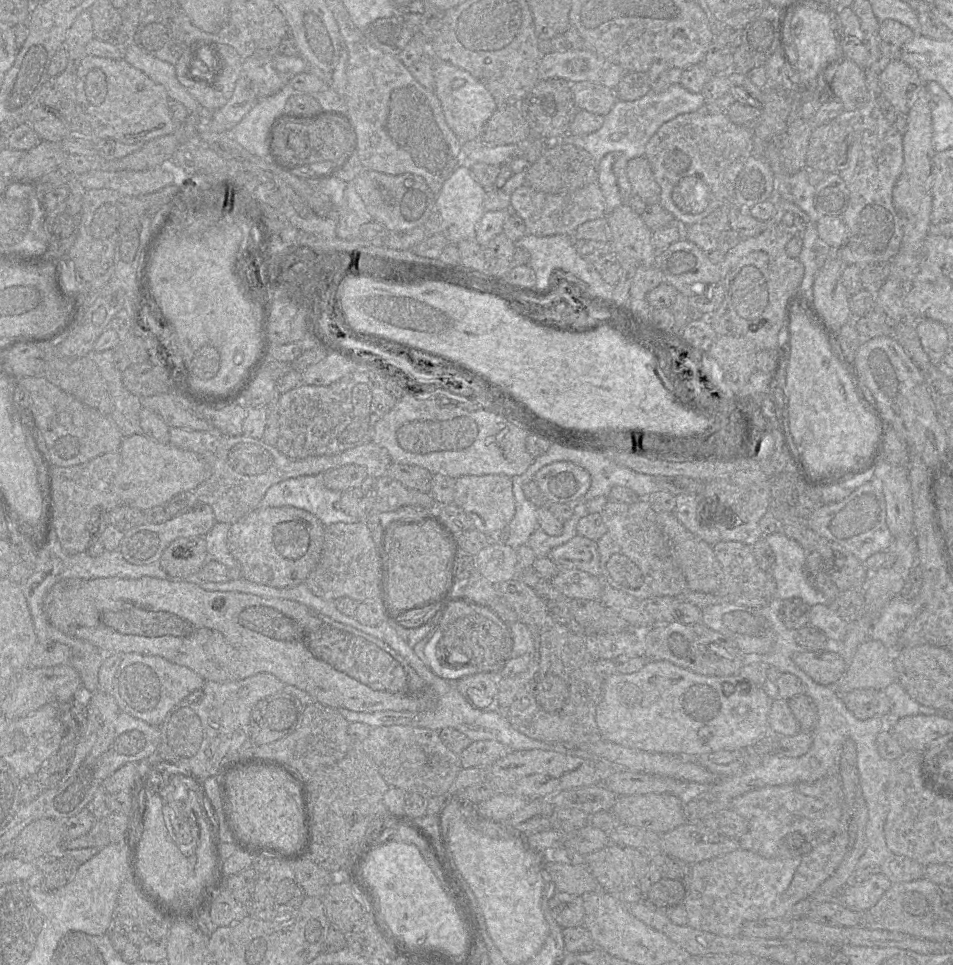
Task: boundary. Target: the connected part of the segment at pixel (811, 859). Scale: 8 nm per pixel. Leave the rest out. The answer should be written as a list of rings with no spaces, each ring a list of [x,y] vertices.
[[[847,739],[842,747],[838,774],[844,794],[840,832],[831,840],[815,846],[809,853],[794,858],[764,858],[738,849],[723,856],[691,865],[690,893],[684,904],[689,926],[720,936],[737,936],[745,922],[788,918],[792,907],[810,897],[842,862],[849,843],[848,824],[859,790],[856,744]]]

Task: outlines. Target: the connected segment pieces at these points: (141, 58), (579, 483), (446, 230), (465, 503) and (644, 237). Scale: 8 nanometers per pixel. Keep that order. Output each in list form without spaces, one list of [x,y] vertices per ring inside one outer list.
[[[132,42],[126,45],[124,60],[135,68],[144,72],[156,83],[161,84],[169,98],[182,103],[191,116],[198,118],[199,122],[209,120],[214,111],[202,107],[200,103],[180,84],[176,76],[175,65],[155,58]]]
[[[569,461],[545,465],[536,472],[533,479],[548,505],[583,501],[591,484],[588,471]]]
[[[462,162],[444,182],[435,199],[435,209],[441,216],[441,232],[450,244],[463,240],[475,240],[476,228],[485,213],[484,198],[486,189],[474,178],[470,165]]]
[[[499,474],[461,476],[456,479],[453,502],[464,510],[475,529],[494,535],[506,527],[515,514],[512,479]]]
[[[622,205],[607,215],[613,252],[619,258],[631,258],[638,266],[656,265],[658,252],[652,244],[652,231],[640,214]]]

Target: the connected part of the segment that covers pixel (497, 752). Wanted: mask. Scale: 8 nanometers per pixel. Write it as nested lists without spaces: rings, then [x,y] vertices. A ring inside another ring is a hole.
[[[495,740],[473,741],[460,754],[462,768],[490,767],[509,751],[514,750]]]

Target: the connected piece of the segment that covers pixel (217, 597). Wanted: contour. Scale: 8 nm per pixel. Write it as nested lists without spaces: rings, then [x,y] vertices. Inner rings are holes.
[[[118,577],[80,579],[63,579],[48,591],[44,598],[44,612],[51,625],[63,633],[85,640],[105,654],[131,652],[160,656],[172,663],[185,666],[205,681],[230,682],[248,678],[258,673],[271,673],[286,685],[293,685],[307,692],[314,700],[333,708],[345,708],[356,712],[393,711],[427,711],[433,710],[438,704],[438,694],[398,653],[381,640],[357,630],[349,625],[337,622],[316,610],[293,600],[283,598],[265,598],[250,593],[232,591],[206,591],[194,581],[181,578],[159,579],[141,577],[126,579]]]

